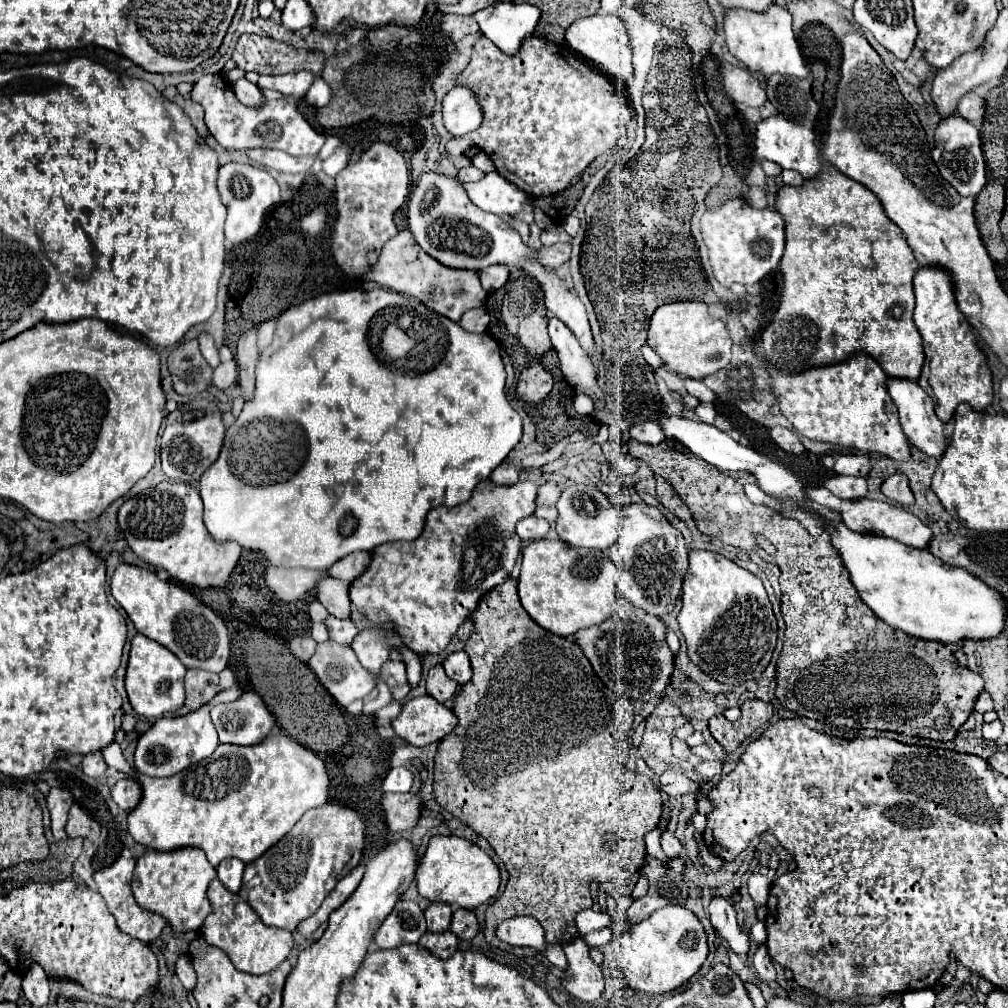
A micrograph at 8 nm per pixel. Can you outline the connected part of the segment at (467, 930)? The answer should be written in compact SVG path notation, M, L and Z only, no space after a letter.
M464 908L454 910L450 930L452 930L458 938L462 938L462 940L472 940L472 938L478 934L476 914L474 914L472 910L464 910Z

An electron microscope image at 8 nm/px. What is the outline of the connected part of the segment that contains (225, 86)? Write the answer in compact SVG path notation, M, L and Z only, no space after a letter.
M206 74L202 76L190 98L204 106L204 120L210 134L226 150L248 150L248 148L276 148L292 156L316 156L324 144L324 136L318 134L298 112L298 98L284 96L280 100L262 102L260 106L244 106L232 92L224 74Z

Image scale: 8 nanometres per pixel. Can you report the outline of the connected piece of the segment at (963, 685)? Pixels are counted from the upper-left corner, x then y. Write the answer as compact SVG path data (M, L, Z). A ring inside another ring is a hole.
M630 440L630 454L642 458L652 472L660 474L680 500L690 508L696 528L702 534L720 538L724 544L736 546L740 550L756 552L766 562L776 564L782 570L780 590L782 590L782 618L786 622L786 644L782 646L778 658L778 688L776 696L782 706L798 716L806 716L828 726L842 730L894 730L906 736L922 736L930 740L950 742L956 736L956 730L966 722L974 704L984 690L982 676L974 674L968 668L962 668L952 650L944 644L908 636L890 628L884 620L878 620L874 612L862 604L854 586L848 580L848 572L838 558L836 548L830 544L830 536L822 532L818 538L812 538L802 524L796 520L784 518L780 512L752 504L738 480L718 472L718 468L690 456L676 440L664 440L658 446L642 444ZM754 534L764 534L776 548L776 554L770 556L760 550L754 542Z

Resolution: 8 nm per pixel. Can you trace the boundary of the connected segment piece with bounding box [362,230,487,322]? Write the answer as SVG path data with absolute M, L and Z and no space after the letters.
M410 230L398 232L392 240L384 244L374 272L366 274L362 280L372 280L390 288L392 292L414 296L434 312L454 322L458 322L466 311L483 305L487 298L487 292L478 280L478 272L446 268L444 264L438 264L432 256L426 256L426 252L422 252Z

